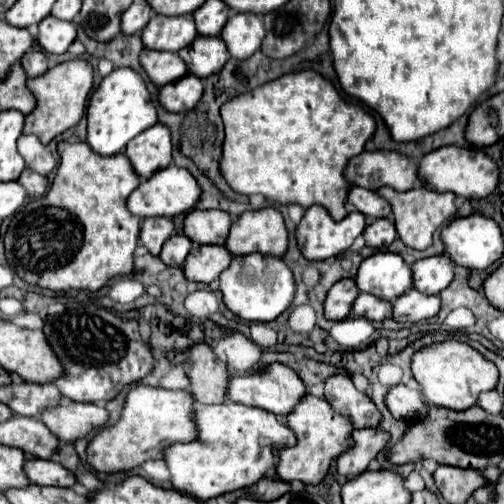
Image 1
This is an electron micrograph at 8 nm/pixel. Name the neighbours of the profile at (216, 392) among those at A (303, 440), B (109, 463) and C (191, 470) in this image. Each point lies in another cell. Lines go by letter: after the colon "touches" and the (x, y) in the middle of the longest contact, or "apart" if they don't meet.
A: apart
B: touches (193, 397)
C: touches (215, 403)

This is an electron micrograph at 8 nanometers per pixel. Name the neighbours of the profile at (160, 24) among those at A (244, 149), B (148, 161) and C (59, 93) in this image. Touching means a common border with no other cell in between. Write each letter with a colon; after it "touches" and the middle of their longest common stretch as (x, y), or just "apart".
A: apart
B: apart
C: apart

